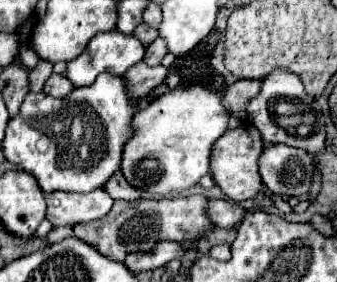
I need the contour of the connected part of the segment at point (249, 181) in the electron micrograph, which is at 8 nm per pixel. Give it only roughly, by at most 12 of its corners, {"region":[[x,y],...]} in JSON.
{"region":[[251,122],[213,146],[211,174],[233,202],[263,190],[263,138]]}

